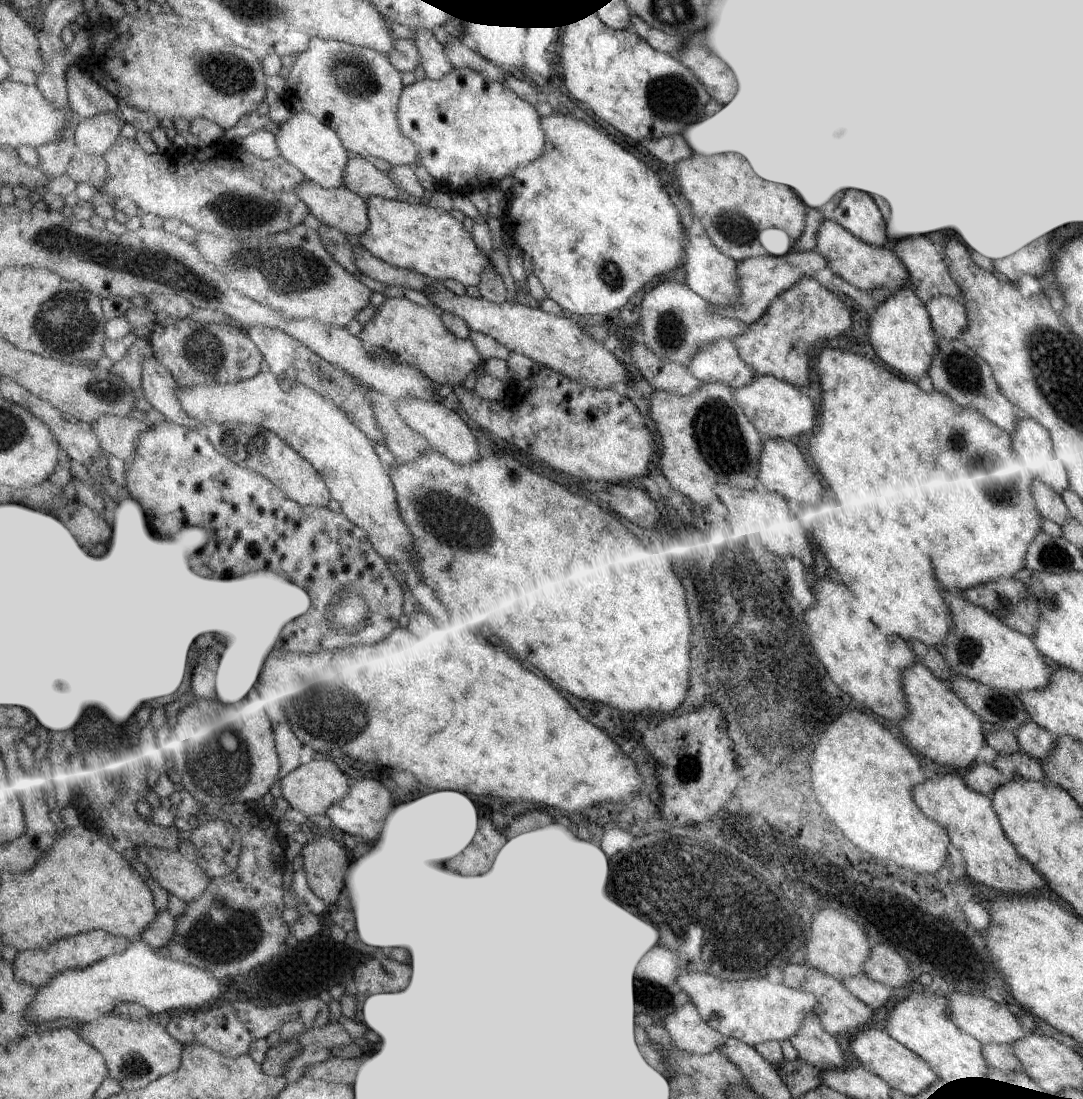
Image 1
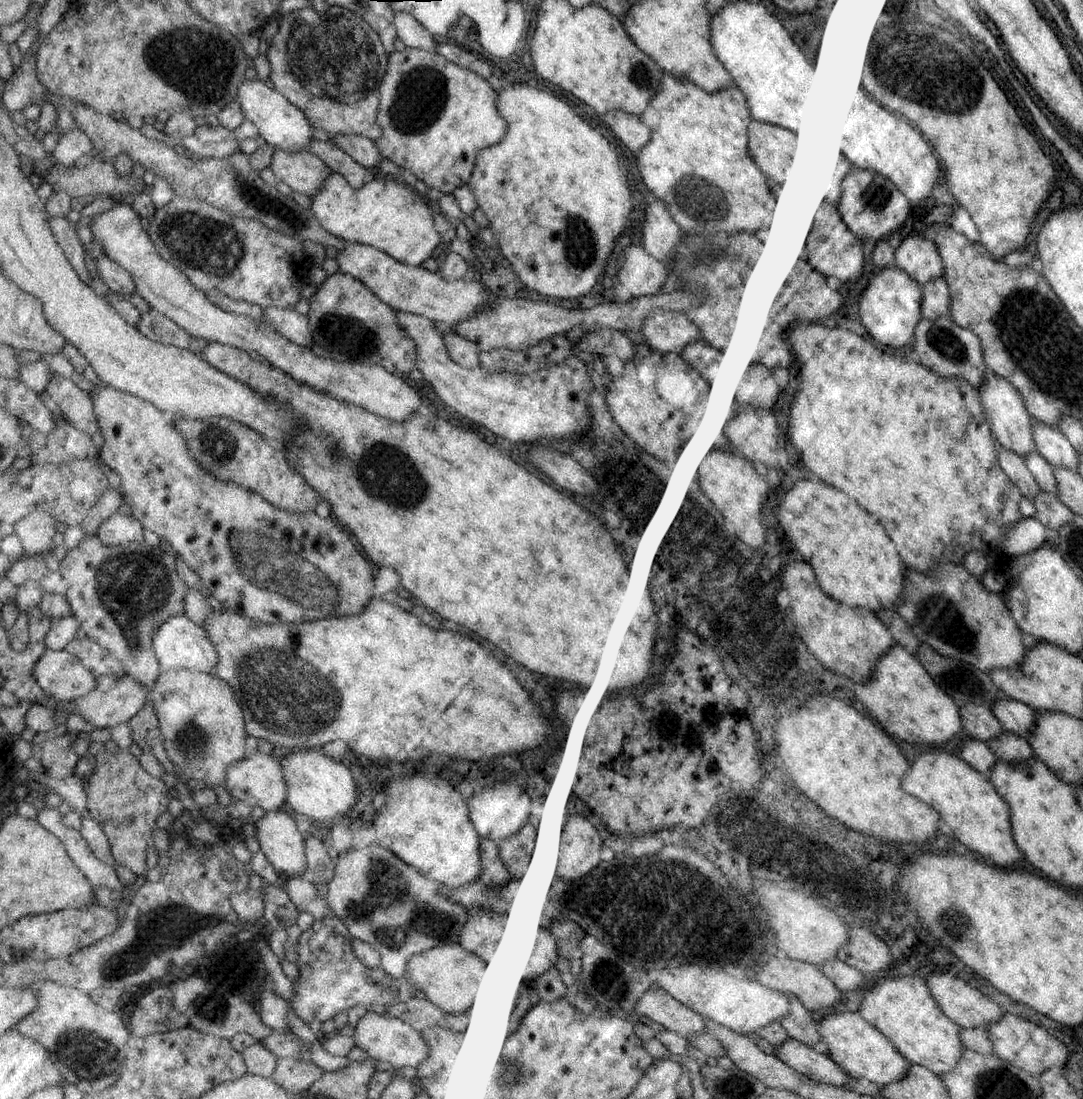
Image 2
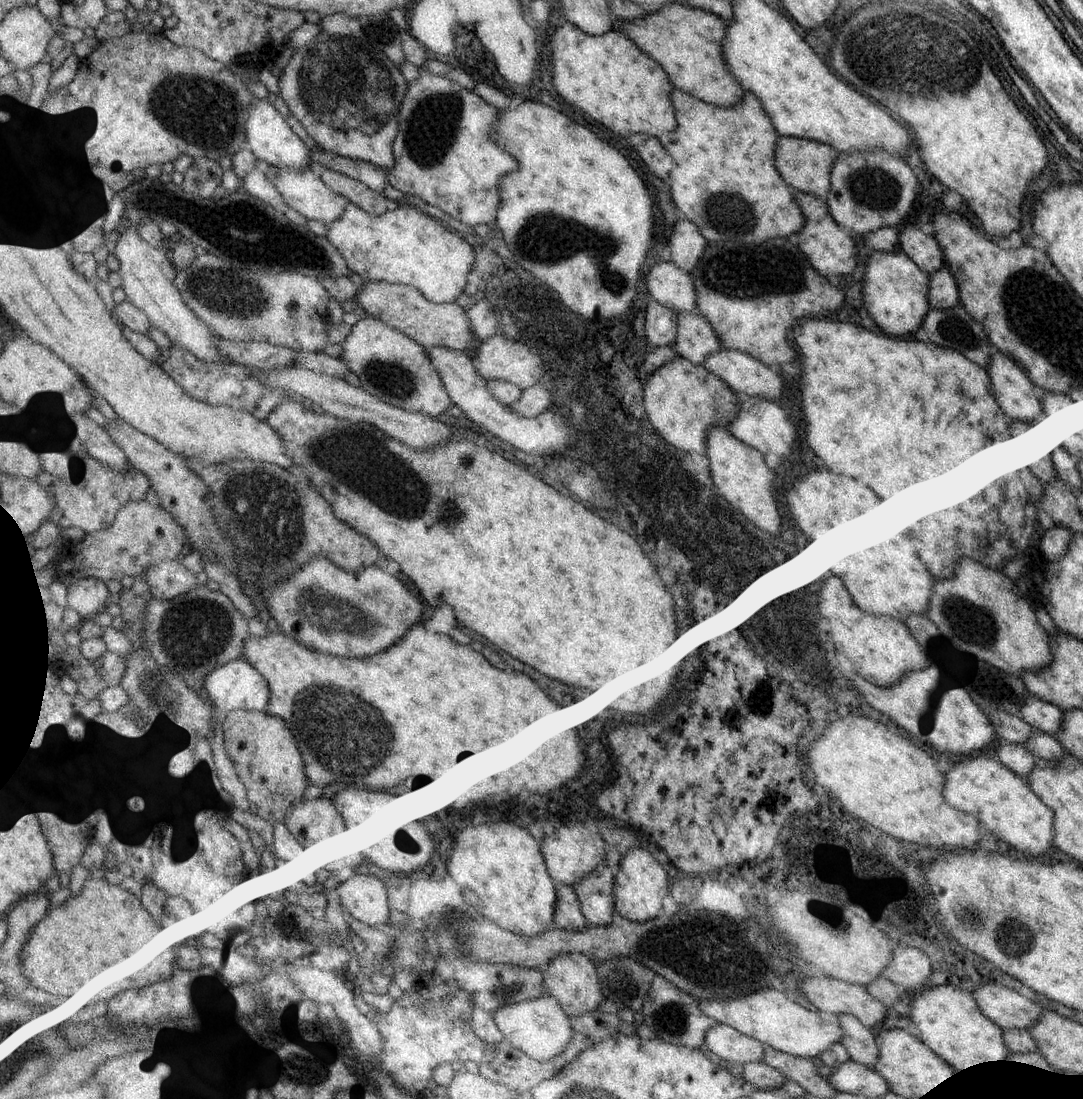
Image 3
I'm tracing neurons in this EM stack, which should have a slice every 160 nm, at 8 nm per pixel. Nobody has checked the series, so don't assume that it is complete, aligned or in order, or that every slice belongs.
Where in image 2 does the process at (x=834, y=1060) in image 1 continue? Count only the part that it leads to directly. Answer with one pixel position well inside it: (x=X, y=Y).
(x=800, y=1028)

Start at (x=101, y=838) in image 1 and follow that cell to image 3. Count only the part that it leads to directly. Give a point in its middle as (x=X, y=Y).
(x=106, y=933)

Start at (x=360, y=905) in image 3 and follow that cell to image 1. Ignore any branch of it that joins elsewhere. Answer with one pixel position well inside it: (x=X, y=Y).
(x=326, y=861)

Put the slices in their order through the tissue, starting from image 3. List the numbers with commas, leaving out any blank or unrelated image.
3, 2, 1

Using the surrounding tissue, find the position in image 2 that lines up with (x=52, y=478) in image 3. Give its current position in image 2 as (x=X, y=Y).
(x=0, y=409)

